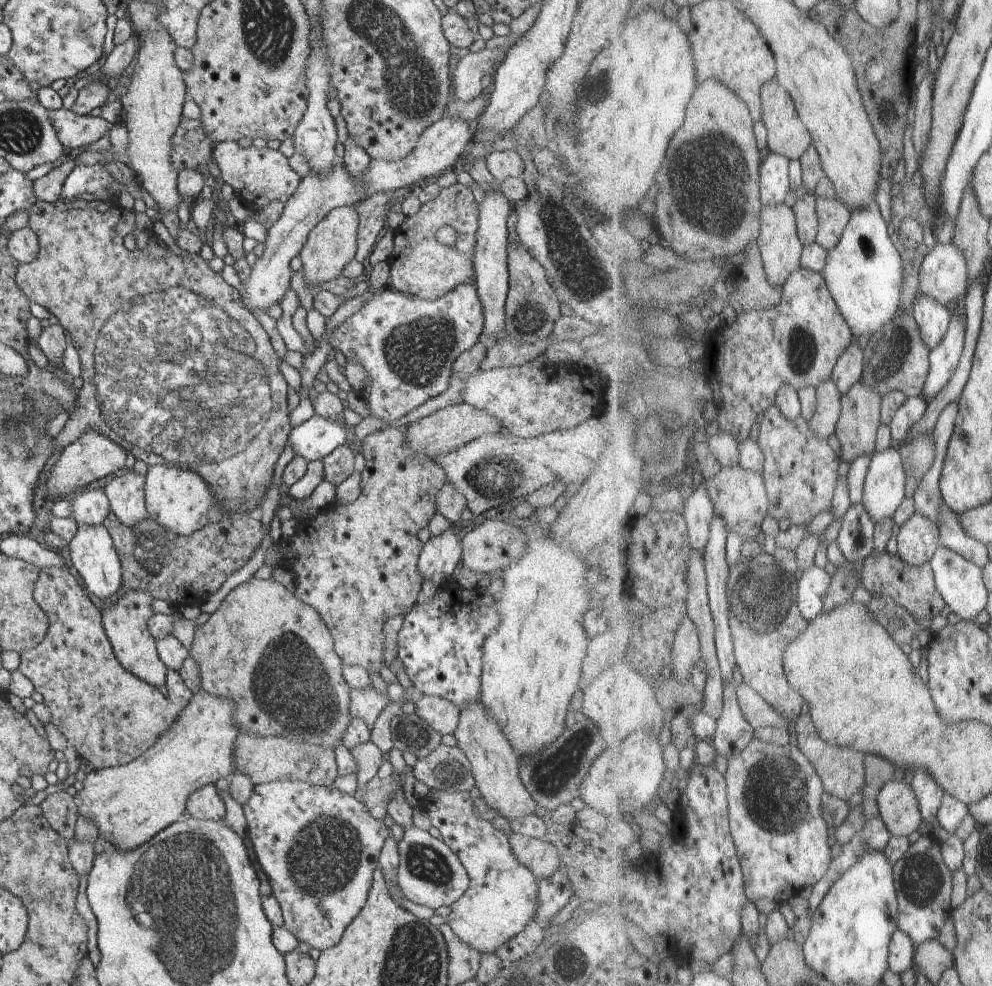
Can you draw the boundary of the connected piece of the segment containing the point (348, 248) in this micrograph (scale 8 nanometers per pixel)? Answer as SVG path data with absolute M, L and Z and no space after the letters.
M342 206L330 210L326 217L310 230L306 243L300 252L301 270L306 286L318 286L318 283L340 278L346 264L355 258L359 224L355 206Z

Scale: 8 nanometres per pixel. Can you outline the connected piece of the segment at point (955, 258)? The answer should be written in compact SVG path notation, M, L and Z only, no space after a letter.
M954 243L939 244L926 258L921 268L921 285L916 304L924 297L950 304L970 292L970 263L963 250Z

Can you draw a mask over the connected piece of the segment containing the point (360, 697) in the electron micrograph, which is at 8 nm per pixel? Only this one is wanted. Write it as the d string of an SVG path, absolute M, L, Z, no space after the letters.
M372 684L364 690L350 690L349 697L349 714L351 718L363 718L370 730L372 730L376 718L380 716L385 706L389 704L389 695L379 694L372 687Z

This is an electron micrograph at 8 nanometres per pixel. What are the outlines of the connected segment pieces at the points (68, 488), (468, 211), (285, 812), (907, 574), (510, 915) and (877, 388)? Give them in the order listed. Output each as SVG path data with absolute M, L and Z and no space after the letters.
M92 428L86 430L84 436L80 436L78 440L64 448L58 461L51 466L46 484L54 496L49 496L48 499L53 502L70 499L80 491L80 488L88 487L92 482L104 481L108 476L119 475L126 470L124 465L126 456L128 453L114 440L102 436L98 430Z
M458 182L448 188L442 188L434 200L421 204L418 214L404 217L403 224L395 232L394 250L388 259L389 286L396 291L412 294L420 299L434 300L444 296L449 290L455 289L460 283L475 284L473 254L478 220L478 204L471 194L471 189Z
M280 779L279 781L256 785L248 802L243 804L243 812L247 822L246 836L252 841L260 868L264 870L264 874L268 877L273 895L278 900L278 904L283 912L283 926L285 929L289 930L299 941L307 942L310 947L314 946L314 948L318 948L320 951L340 942L346 927L356 918L356 915L362 910L362 907L367 901L372 886L373 872L380 868L379 856L381 850L386 839L391 836L390 828L386 827L382 819L372 817L369 809L365 807L364 802L356 798L356 796L341 793L333 785L329 787L314 786L304 781L291 781L290 779Z
M874 552L860 565L862 581L869 592L875 595L892 595L917 618L933 619L942 612L947 600L937 585L937 574L932 563L911 565L899 553L895 556L888 552Z
M450 787L444 792L430 790L428 812L434 828L443 836L443 841L452 849L452 852L456 853L470 879L468 890L450 906L452 911L448 915L448 924L453 933L470 948L482 955L495 954L503 944L514 938L533 921L538 906L538 880L530 869L521 865L512 854L509 838L494 828L492 822L482 820L474 814L473 801L469 792L456 788Z
M912 311L891 320L879 333L873 334L865 348L866 368L863 383L884 398L890 393L904 391L920 397L931 369L931 348L924 342L917 318Z

